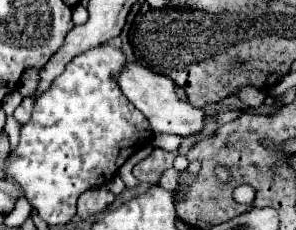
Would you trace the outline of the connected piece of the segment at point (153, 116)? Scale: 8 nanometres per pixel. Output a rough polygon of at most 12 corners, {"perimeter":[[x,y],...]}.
{"perimeter":[[139,63],[117,75],[155,133],[201,133],[207,113]]}

